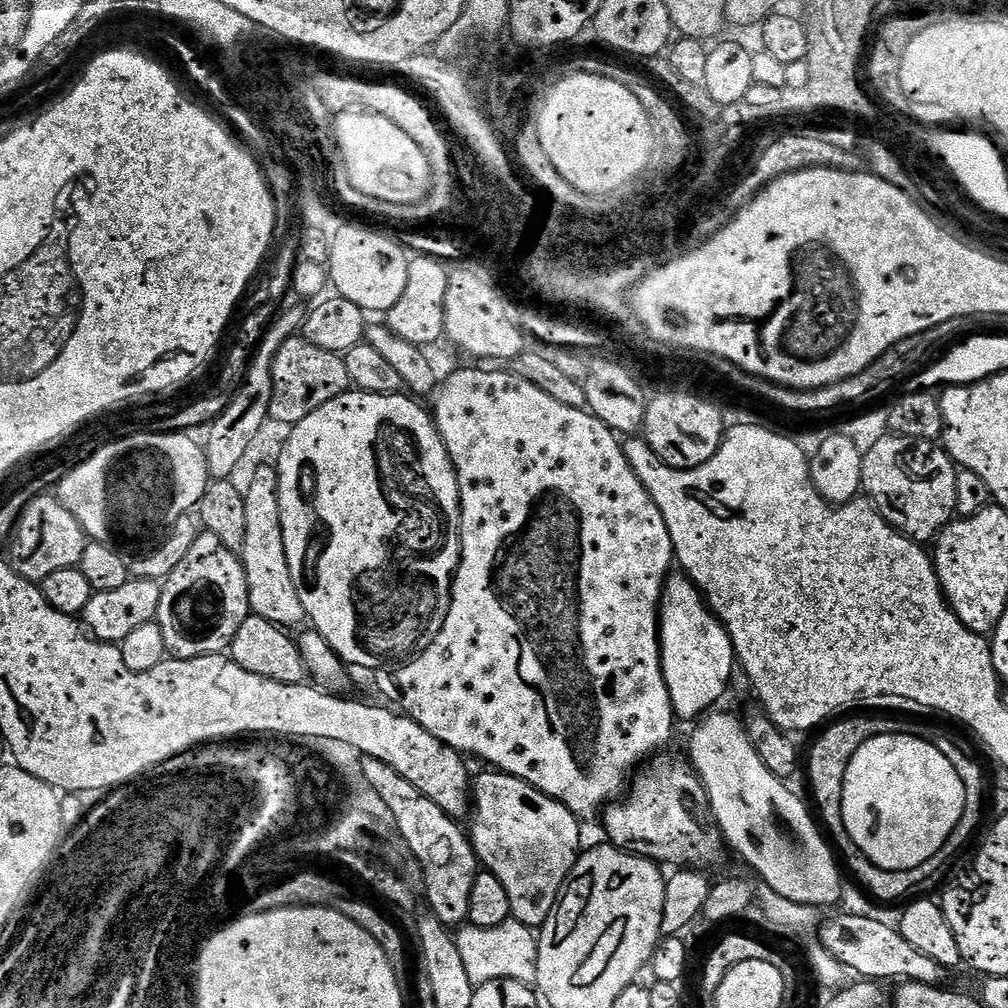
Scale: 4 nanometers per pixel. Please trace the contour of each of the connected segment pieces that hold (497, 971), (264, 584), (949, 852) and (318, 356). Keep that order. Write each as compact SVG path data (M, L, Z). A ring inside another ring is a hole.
M507 920L502 926L493 928L474 928L464 926L455 933L458 954L466 965L466 975L473 986L491 980L517 980L531 985L538 970L538 936L533 929L517 920Z
M264 464L252 472L248 488L243 489L246 502L246 542L239 552L244 563L248 607L251 615L266 618L285 630L299 629L306 617L302 598L290 578L290 562L286 562L286 542L282 538L282 514L280 513L280 473L275 467Z
M848 716L845 720L839 720L837 719L835 722L829 723L819 733L821 736L813 742L812 749L808 752L808 760L806 756L808 784L812 787L813 801L811 800L811 803L814 805L814 808L814 803L816 803L817 809L815 808L815 811L818 813L818 816L818 811L820 811L821 817L819 816L819 819L822 821L831 843L834 845L835 851L839 853L842 860L842 855L844 855L845 861L843 860L843 863L846 865L846 868L846 863L848 863L849 870L860 879L861 886L874 899L881 900L884 904L892 904L895 900L902 899L903 896L909 895L908 897L911 897L913 895L911 892L915 888L922 887L931 876L938 875L952 859L957 859L958 853L955 850L957 837L953 835L950 838L946 838L942 850L938 850L938 854L934 854L934 858L926 858L926 862L922 862L922 866L911 868L910 870L902 870L901 872L886 870L882 866L875 864L870 858L866 858L866 854L856 845L854 838L850 838L850 834L844 825L844 815L842 814L842 794L844 793L844 783L846 782L846 770L850 770L850 758L854 758L854 754L858 754L858 750L862 750L862 746L866 746L866 742L870 742L870 738L875 736L887 736L889 734L908 736L908 728L914 727L917 721L912 718L883 720L880 716Z
M294 335L282 342L282 350L272 363L273 390L270 394L269 417L280 424L291 426L302 422L306 414L314 414L318 406L326 406L334 398L349 391L350 381L343 355L330 350L322 350L309 344L299 335Z

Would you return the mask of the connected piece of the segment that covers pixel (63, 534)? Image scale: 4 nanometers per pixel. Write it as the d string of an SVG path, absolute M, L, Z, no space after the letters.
M41 493L24 509L8 548L12 567L20 576L39 584L57 570L77 567L88 543L81 524L51 493Z

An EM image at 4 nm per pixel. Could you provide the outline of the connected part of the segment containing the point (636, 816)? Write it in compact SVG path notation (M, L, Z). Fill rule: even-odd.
M653 755L649 768L631 777L630 794L603 813L611 847L623 848L664 866L676 864L674 866L709 870L723 858L725 845L714 823L708 792L687 759L675 760L664 755Z

